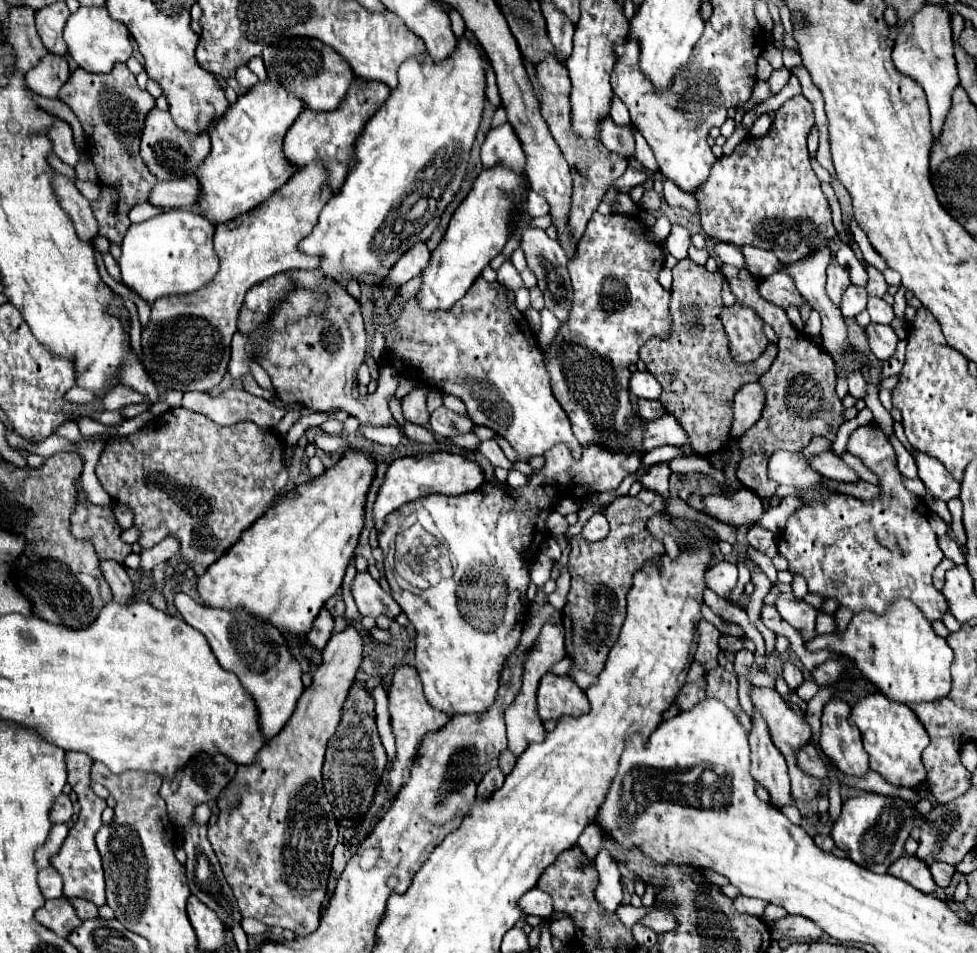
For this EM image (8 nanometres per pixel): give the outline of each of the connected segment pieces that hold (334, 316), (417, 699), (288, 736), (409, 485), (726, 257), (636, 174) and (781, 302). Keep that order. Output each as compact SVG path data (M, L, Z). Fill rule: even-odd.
M331 288L331 296L319 304L319 312L315 312L315 316L307 316L307 320L303 320L303 324L295 324L295 328L287 328L283 336L271 336L271 356L259 362L271 376L277 396L287 404L303 402L315 412L345 410L347 414L357 416L363 426L399 426L388 402L395 395L400 374L390 364L384 364L376 391L359 400L357 368L363 358L365 328L359 302L349 296L345 288Z
M401 666L395 672L391 688L389 688L389 714L391 714L393 736L397 740L397 754L395 754L395 760L393 760L391 770L389 770L389 794L395 796L395 792L399 792L409 778L409 768L417 756L417 750L421 746L423 736L427 732L435 732L435 730L443 728L447 724L449 716L443 712L437 712L435 708L429 706L429 702L425 700L423 688L421 688L419 674L413 666Z
M351 622L343 632L333 634L323 648L323 662L313 674L313 682L305 688L297 702L291 720L275 740L267 742L255 762L239 766L231 784L219 794L219 818L209 826L209 842L219 858L223 876L231 886L239 910L243 916L251 916L267 926L279 926L293 930L297 936L307 936L319 928L321 904L327 896L327 878L331 870L331 854L337 844L337 820L331 810L331 802L323 790L321 768L325 758L325 746L335 734L341 720L341 708L355 682L357 670L363 662L363 638L357 626Z
M435 452L435 454L417 454L417 456L399 458L389 466L389 470L385 474L385 482L379 488L379 494L377 494L377 500L373 506L375 528L377 528L377 532L381 532L387 516L391 512L395 512L399 506L403 506L405 502L411 502L411 500L427 496L427 494L459 496L459 494L477 490L481 484L483 484L481 468L475 462L471 462L459 454Z
M719 242L714 246L714 251L723 263L737 268L747 269L744 256L742 255L740 249L736 246Z
M628 167L625 173L620 178L611 183L610 187L617 190L633 188L637 185L643 184L646 179L647 175L643 171Z
M775 272L763 280L759 280L759 294L775 306L787 308L791 304L799 306L803 298L799 296L793 280L785 272Z

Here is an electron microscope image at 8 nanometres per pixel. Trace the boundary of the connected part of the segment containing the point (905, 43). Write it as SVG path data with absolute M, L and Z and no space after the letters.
M925 4L899 32L893 46L893 62L897 70L909 78L913 78L927 94L929 110L931 110L931 126L935 140L941 134L943 122L951 108L951 94L959 86L955 56L953 56L953 38L949 26L949 12L937 4Z

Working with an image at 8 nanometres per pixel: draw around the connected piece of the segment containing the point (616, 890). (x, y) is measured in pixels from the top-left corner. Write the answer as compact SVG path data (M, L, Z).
M601 848L601 852L595 858L595 868L599 872L599 884L595 888L595 900L599 902L599 906L603 910L615 912L621 904L621 898L623 898L617 862L609 856L609 852L605 848Z

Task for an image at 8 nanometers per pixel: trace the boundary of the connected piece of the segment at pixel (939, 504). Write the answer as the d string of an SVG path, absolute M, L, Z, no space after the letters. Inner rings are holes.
M935 499L934 506L929 505L929 508L933 508L933 512L937 514L939 517L941 517L948 526L950 526L952 517L949 512L949 509L947 507L946 502L943 502L942 500Z

